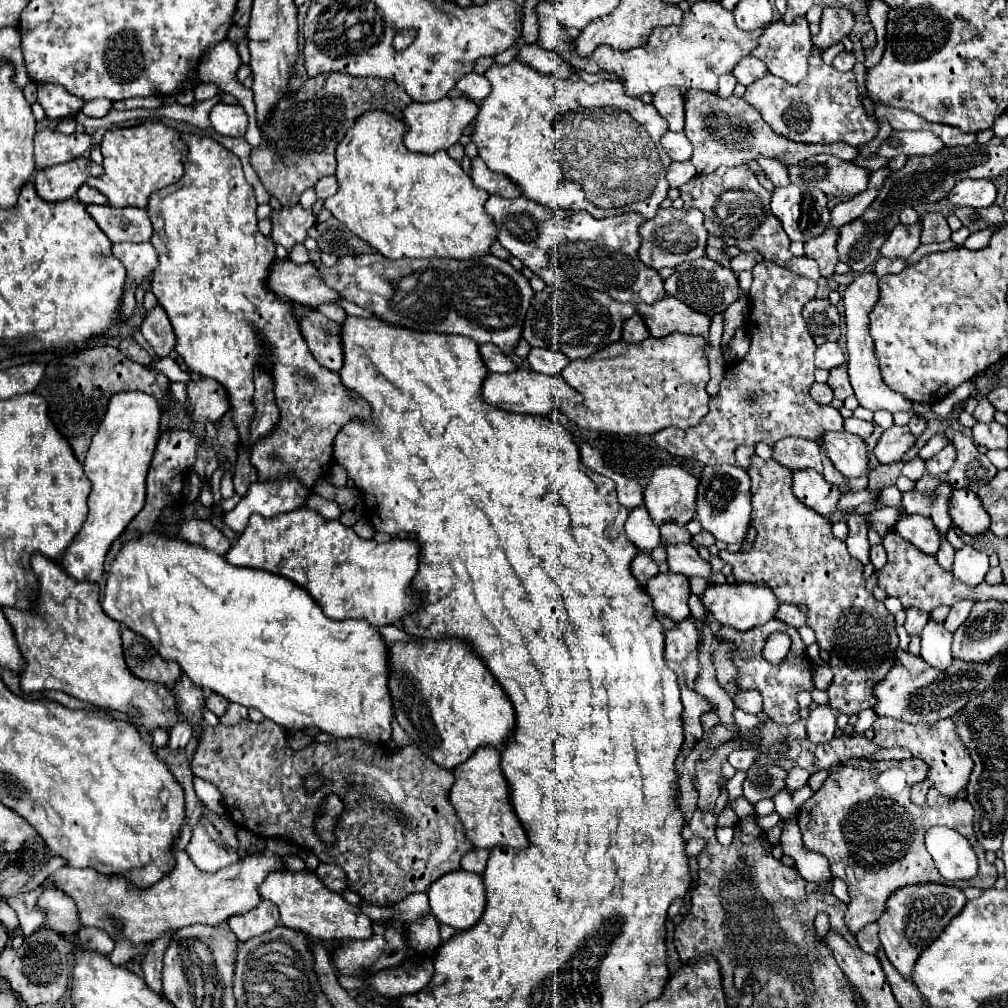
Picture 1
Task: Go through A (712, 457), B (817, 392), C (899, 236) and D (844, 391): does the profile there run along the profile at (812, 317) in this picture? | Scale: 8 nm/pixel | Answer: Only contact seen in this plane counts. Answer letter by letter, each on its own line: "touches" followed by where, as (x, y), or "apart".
A: touches (805, 322)
B: apart
C: apart
D: apart

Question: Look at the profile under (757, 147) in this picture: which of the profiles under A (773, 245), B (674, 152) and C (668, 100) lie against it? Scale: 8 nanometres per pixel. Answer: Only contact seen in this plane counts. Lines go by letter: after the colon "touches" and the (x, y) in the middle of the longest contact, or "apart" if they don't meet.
A: touches (721, 166)
B: touches (690, 144)
C: touches (684, 111)

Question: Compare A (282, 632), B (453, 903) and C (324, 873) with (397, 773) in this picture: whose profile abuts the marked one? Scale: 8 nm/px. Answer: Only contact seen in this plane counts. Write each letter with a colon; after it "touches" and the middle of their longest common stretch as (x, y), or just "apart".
A: touches (359, 739)
B: touches (442, 876)
C: touches (340, 868)

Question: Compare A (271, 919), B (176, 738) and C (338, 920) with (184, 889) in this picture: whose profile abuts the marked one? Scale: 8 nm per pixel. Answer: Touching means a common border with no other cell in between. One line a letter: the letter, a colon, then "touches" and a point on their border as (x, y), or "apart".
A: touches (244, 912)
B: apart
C: touches (264, 879)

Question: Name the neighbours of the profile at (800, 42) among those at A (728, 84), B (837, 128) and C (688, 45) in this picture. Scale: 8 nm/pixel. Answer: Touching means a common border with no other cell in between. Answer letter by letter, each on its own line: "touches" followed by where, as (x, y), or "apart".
A: apart
B: touches (799, 80)
C: touches (757, 44)

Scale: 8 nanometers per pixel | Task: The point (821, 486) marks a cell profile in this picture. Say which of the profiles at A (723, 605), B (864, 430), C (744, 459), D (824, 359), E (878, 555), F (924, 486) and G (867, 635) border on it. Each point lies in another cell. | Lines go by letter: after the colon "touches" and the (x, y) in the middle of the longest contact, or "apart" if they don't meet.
A: apart
B: apart
C: apart
D: apart
E: apart
F: apart
G: touches (802, 502)

